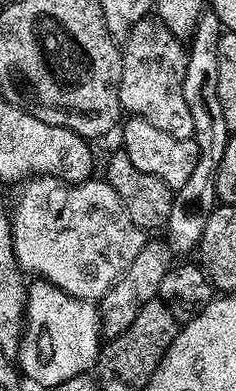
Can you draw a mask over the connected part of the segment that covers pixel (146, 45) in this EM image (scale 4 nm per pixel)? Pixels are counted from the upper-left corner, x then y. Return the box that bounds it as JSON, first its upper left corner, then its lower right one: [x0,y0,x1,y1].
[119,17,193,139]

